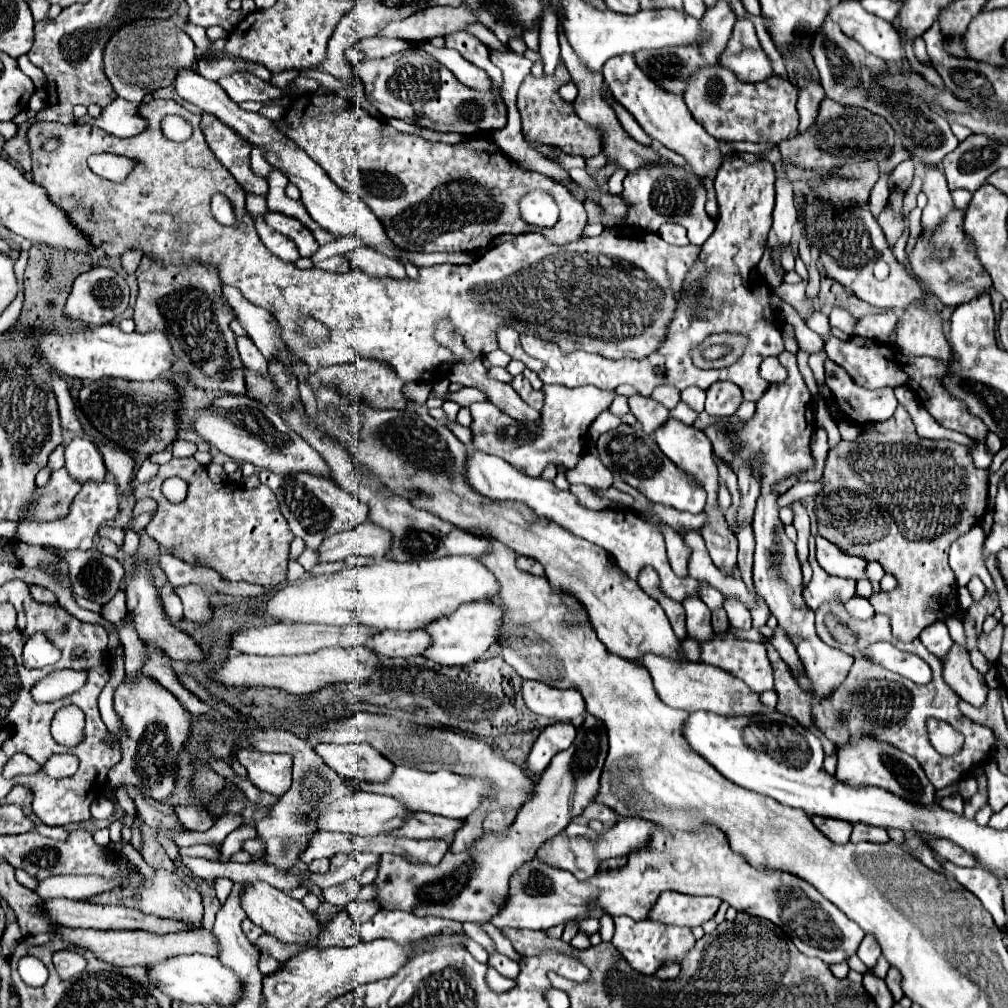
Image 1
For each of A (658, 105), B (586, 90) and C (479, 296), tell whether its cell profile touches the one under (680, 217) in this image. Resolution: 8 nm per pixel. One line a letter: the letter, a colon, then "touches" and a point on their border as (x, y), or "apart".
A: touches (695, 173)
B: touches (645, 165)
C: touches (641, 227)

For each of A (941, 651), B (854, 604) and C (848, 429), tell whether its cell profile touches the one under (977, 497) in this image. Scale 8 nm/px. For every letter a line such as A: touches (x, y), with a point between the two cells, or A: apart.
A: touches (930, 625)
B: touches (871, 606)
C: touches (856, 436)

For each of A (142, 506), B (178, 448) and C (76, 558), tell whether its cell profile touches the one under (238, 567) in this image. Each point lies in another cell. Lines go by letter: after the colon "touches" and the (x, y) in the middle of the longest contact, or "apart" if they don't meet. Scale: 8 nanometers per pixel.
A: touches (149, 498)
B: touches (183, 456)
C: apart

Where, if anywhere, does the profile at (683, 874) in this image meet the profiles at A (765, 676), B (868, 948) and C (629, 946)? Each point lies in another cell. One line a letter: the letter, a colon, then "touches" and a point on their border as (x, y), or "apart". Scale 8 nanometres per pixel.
A: apart
B: touches (860, 943)
C: touches (631, 917)

